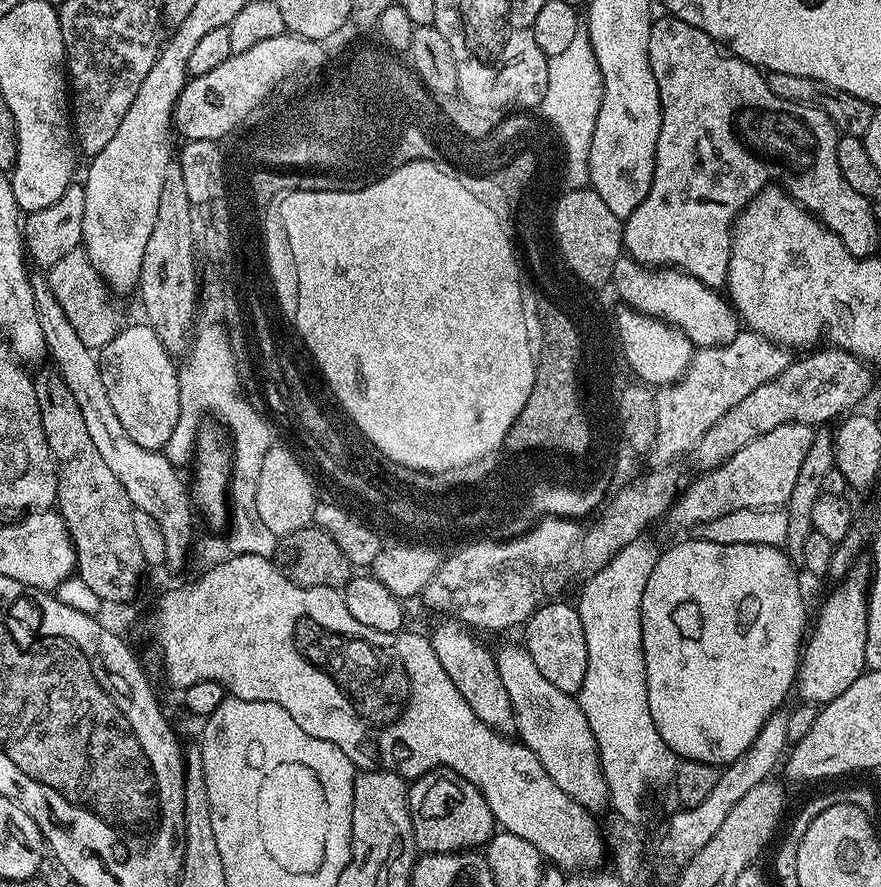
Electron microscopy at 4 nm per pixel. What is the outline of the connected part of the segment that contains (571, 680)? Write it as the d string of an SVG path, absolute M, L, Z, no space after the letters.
M541 603L526 621L528 629L522 637L530 658L538 665L538 671L558 690L576 696L586 678L588 655L586 654L586 630L582 630L579 607L568 604Z

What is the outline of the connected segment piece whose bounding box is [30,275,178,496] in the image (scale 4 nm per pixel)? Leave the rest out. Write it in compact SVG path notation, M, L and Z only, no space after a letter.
M33 275L30 281L47 355L50 360L52 356L51 363L55 371L59 372L66 386L70 386L70 394L74 394L74 402L78 402L78 410L82 410L82 418L86 421L86 431L89 432L98 454L102 454L106 466L114 470L114 478L122 482L128 496L136 496L136 488L144 488L144 484L148 484L148 476L168 476L168 472L177 472L177 465L169 462L163 451L138 446L138 442L134 442L134 438L130 438L130 434L122 430L122 422L118 422L118 414L114 414L114 406L110 406L110 398L106 395L97 353L88 348L82 338L78 338L74 326L70 326L66 319L62 306L58 306L58 300L54 298L47 279L43 275Z

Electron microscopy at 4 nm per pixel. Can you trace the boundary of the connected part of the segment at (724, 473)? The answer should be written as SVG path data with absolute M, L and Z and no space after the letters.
M802 424L778 426L778 430L770 430L770 434L762 434L762 438L754 438L754 442L742 446L742 450L735 452L719 468L701 471L700 477L677 495L666 513L667 519L672 519L680 528L692 528L695 524L706 525L714 518L734 510L780 508L787 505L798 470L802 470L806 449L804 432L806 428Z

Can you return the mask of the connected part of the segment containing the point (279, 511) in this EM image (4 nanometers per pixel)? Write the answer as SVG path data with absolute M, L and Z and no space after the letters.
M280 446L271 448L266 458L262 458L256 491L258 518L266 526L266 530L270 530L270 534L278 538L302 530L313 523L313 512L317 503L318 497L312 489L312 480L304 473L303 466L296 461L295 454Z

